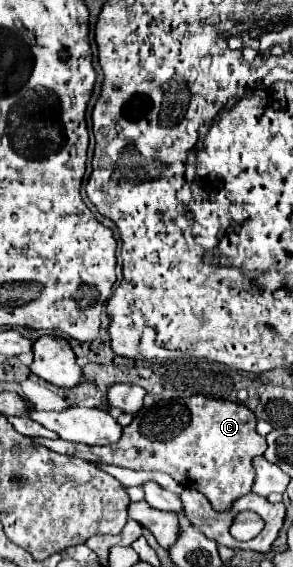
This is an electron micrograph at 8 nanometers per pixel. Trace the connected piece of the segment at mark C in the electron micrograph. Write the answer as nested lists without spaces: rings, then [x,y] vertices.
[[[192,395],[188,399],[170,399],[170,401],[156,401],[152,407],[142,409],[134,415],[132,423],[124,427],[122,437],[112,443],[112,445],[78,445],[78,443],[68,443],[64,439],[34,439],[40,445],[46,445],[52,451],[74,455],[80,459],[88,459],[94,463],[106,463],[106,465],[118,465],[126,469],[136,469],[136,471],[162,471],[168,473],[172,479],[176,479],[182,487],[196,489],[206,495],[210,505],[226,513],[236,499],[248,495],[252,491],[256,471],[252,467],[252,459],[256,455],[262,455],[266,451],[266,439],[256,433],[256,415],[242,403],[234,401],[224,401],[224,399],[214,399],[214,397],[204,397],[204,395]]]

